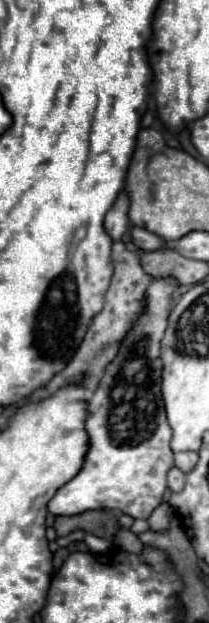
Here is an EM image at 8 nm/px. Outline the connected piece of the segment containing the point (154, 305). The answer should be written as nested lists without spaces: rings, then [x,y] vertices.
[[[155,279],[147,289],[147,307],[133,329],[127,333],[119,355],[105,369],[103,381],[95,395],[89,399],[89,419],[87,433],[91,439],[91,449],[85,455],[83,469],[65,483],[55,497],[49,501],[47,511],[53,515],[79,515],[89,509],[119,509],[133,519],[147,519],[155,507],[161,505],[163,493],[167,489],[167,471],[173,467],[173,451],[169,447],[171,427],[165,421],[165,407],[161,399],[161,359],[159,347],[163,333],[167,329],[167,315],[171,311],[171,293],[175,289],[171,279]]]

